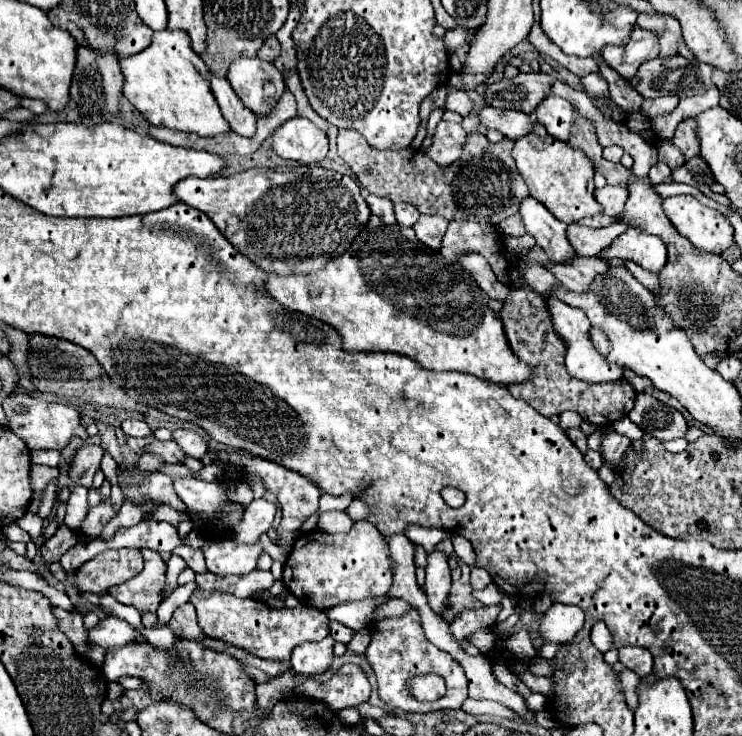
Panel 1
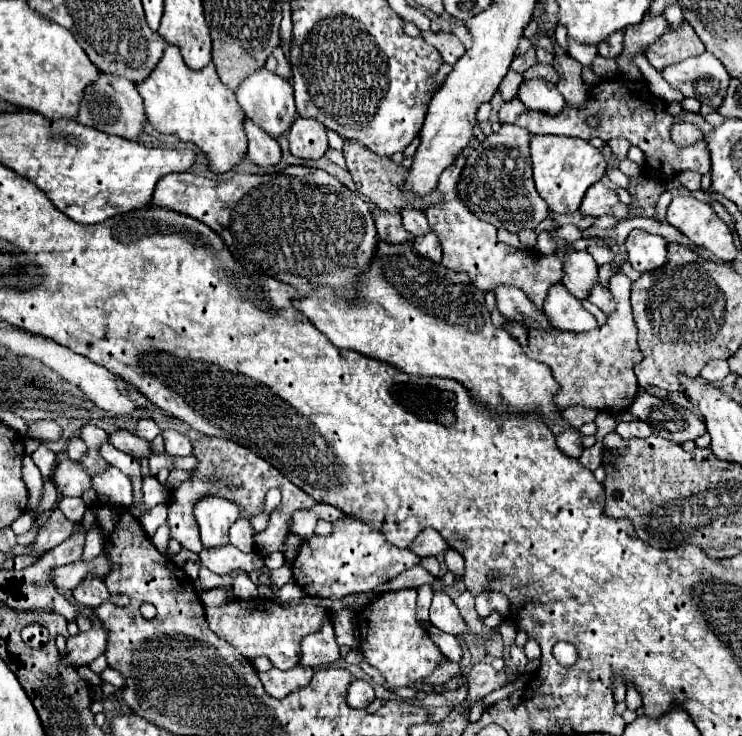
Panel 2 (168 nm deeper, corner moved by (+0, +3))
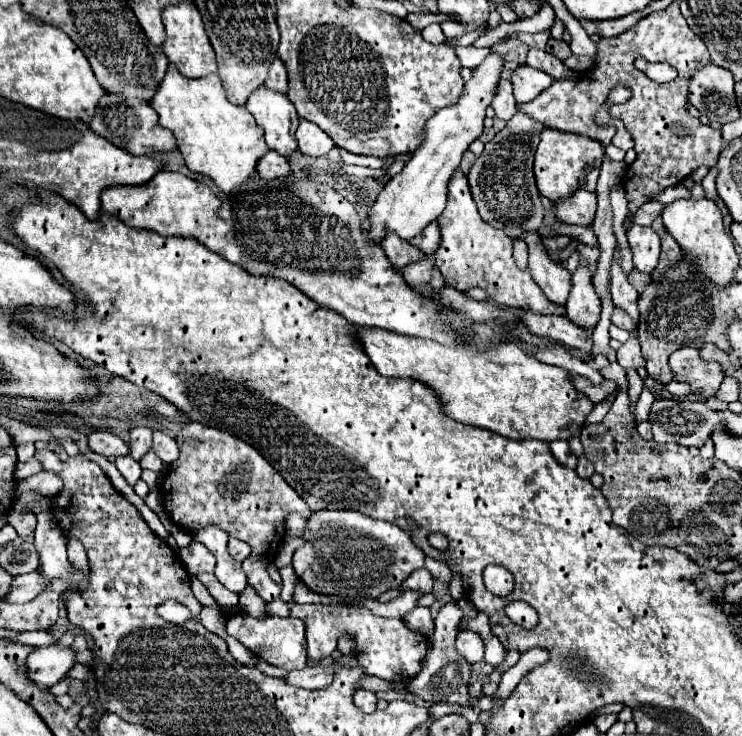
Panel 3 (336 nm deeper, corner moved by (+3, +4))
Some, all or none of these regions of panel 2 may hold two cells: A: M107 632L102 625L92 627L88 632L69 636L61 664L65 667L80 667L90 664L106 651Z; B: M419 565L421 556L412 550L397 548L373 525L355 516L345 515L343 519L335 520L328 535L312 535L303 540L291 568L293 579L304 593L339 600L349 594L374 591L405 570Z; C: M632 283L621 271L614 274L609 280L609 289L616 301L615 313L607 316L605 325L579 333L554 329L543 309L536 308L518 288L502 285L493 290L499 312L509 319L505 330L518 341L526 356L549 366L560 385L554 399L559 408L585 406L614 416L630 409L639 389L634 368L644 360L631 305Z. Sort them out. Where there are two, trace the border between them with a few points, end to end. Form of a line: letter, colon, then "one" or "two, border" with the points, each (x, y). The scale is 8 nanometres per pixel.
A: one
B: one
C: two, border (509, 320), (520, 320), (539, 329), (555, 330)

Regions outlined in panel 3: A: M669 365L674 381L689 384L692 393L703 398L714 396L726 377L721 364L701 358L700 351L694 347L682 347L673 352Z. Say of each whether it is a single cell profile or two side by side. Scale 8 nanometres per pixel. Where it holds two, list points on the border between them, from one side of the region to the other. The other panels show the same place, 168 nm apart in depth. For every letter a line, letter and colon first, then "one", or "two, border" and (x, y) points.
A: one

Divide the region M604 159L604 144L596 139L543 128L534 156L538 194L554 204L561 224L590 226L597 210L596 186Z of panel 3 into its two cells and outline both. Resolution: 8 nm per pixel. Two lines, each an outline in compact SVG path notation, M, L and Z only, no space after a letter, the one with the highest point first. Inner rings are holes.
M543 128L534 156L534 177L538 194L557 204L571 198L579 189L596 190L603 159L604 144L600 141Z
M579 189L571 198L554 204L554 214L561 224L590 226L597 210L596 190Z

